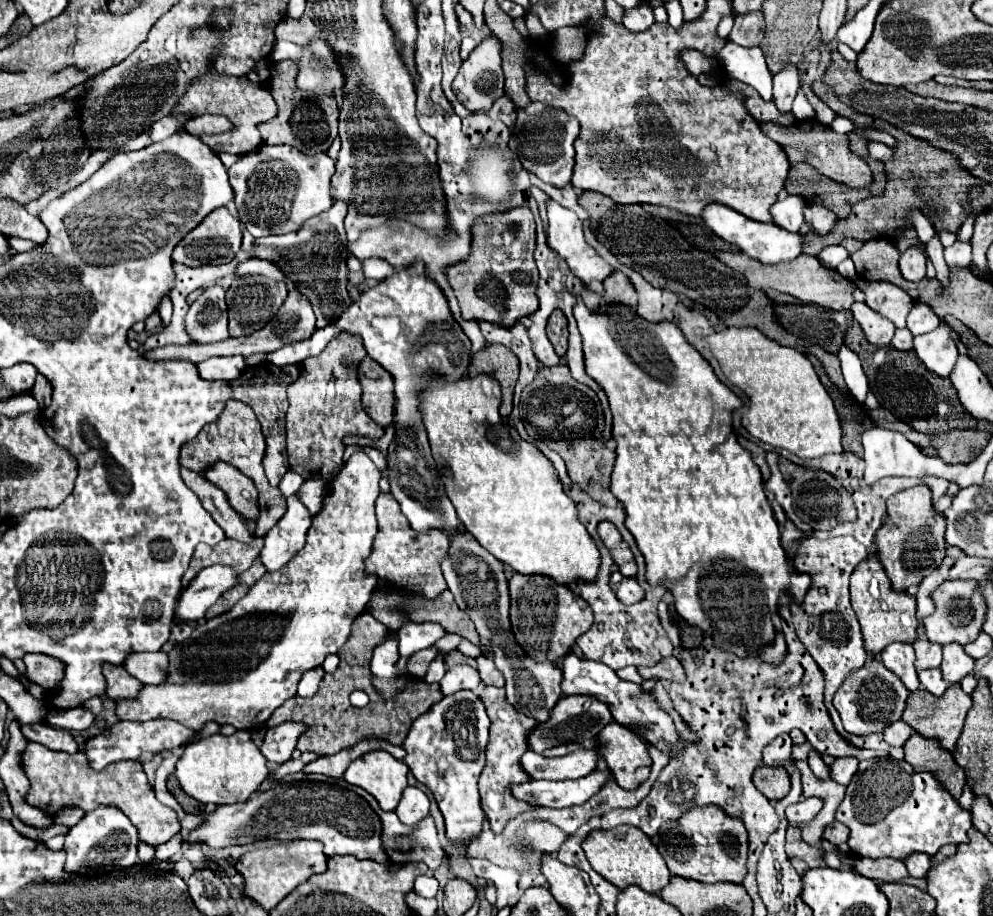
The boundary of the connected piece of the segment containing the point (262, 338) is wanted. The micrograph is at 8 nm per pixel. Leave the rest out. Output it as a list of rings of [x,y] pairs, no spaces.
[[[297,289],[289,291],[289,297],[287,301],[281,305],[279,313],[263,327],[259,329],[259,333],[251,333],[247,337],[237,337],[237,339],[225,339],[221,343],[207,343],[207,345],[197,345],[197,343],[191,343],[191,345],[167,345],[163,349],[153,349],[153,351],[147,351],[147,357],[153,359],[153,361],[161,361],[161,359],[185,359],[185,361],[191,361],[191,363],[201,363],[209,357],[227,357],[227,355],[251,355],[251,353],[269,353],[269,351],[275,351],[287,343],[295,343],[295,341],[303,341],[307,337],[311,337],[315,331],[315,313],[311,309],[311,303],[307,301],[307,297],[303,297]]]

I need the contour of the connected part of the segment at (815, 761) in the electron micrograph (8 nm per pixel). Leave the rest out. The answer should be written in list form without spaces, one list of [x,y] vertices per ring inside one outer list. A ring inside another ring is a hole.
[[[809,751],[809,767],[815,773],[815,777],[829,779],[829,767],[823,763],[823,759],[821,759],[821,755],[817,751]]]

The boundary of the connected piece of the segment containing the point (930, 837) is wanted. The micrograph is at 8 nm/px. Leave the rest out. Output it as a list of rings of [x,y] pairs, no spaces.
[[[879,757],[861,761],[857,773],[847,785],[845,799],[837,809],[837,821],[845,823],[851,829],[849,835],[849,853],[853,857],[869,857],[869,859],[897,859],[905,861],[911,853],[925,853],[933,857],[943,845],[959,845],[967,843],[967,831],[971,827],[971,813],[963,811],[959,803],[935,781],[933,773],[915,773],[907,761],[895,761],[891,757]]]

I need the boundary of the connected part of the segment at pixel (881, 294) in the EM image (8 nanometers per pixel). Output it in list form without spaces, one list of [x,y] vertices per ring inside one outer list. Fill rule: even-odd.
[[[857,281],[857,287],[867,295],[865,303],[873,311],[891,319],[895,323],[895,327],[899,327],[899,329],[905,327],[905,319],[913,307],[913,301],[911,301],[911,297],[907,297],[907,293],[903,289],[891,287],[883,281],[875,281],[875,283]]]

